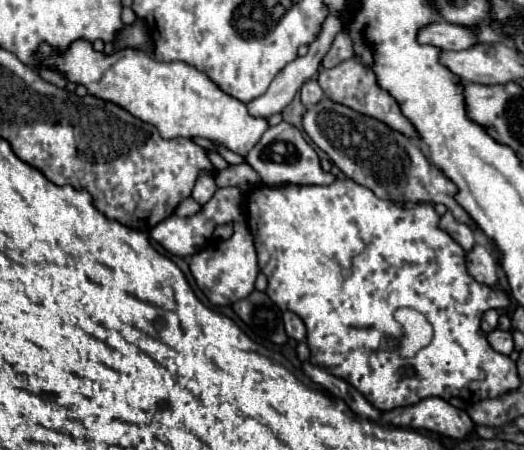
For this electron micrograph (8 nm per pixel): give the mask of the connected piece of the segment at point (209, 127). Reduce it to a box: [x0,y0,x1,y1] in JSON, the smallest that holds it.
[39,41,269,157]

